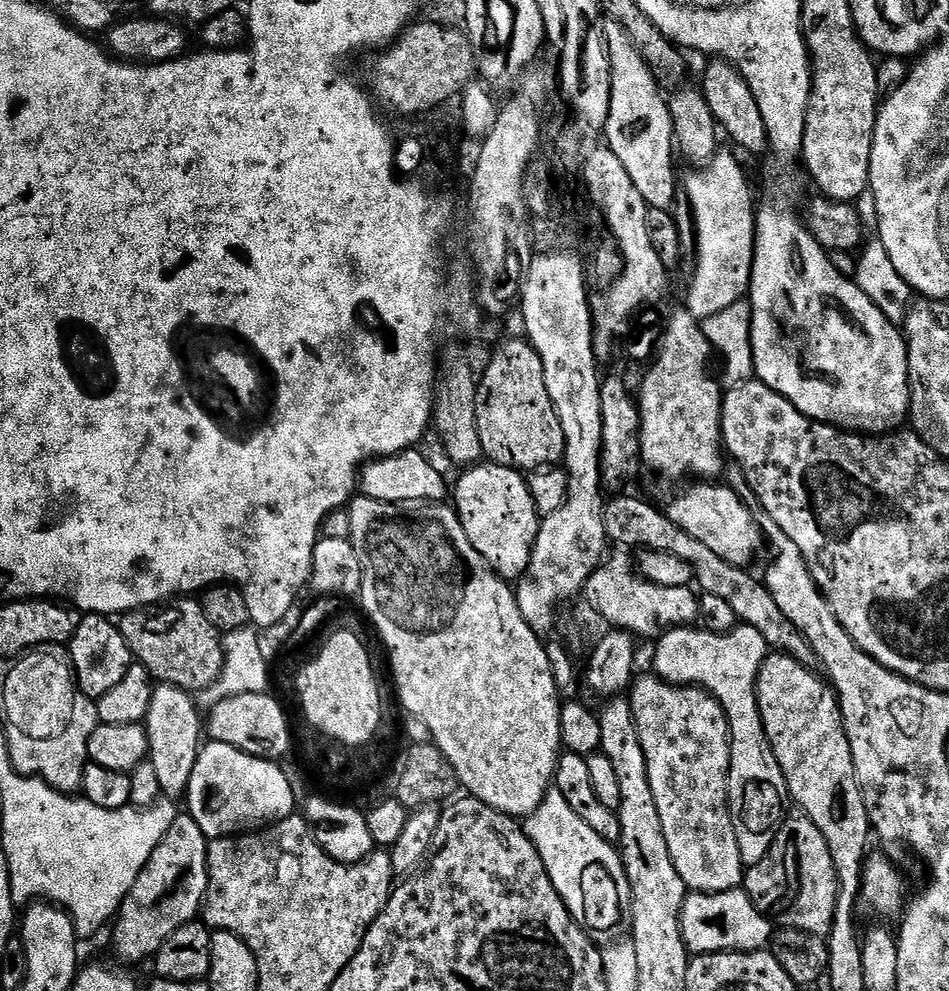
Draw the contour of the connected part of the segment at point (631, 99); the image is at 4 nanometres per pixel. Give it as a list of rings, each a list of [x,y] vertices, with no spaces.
[[[605,23],[604,37],[610,50],[612,71],[610,114],[602,129],[603,135],[608,135],[606,143],[614,154],[618,154],[622,166],[626,166],[626,174],[630,174],[634,186],[638,186],[648,207],[671,209],[678,191],[678,176],[676,180],[676,172],[672,169],[674,137],[665,93],[660,93],[661,85],[656,75],[648,69],[648,64],[634,42],[630,42],[630,34],[626,34],[622,25]]]

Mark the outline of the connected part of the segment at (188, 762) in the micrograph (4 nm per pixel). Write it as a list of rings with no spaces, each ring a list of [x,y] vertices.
[[[157,683],[152,689],[148,730],[148,760],[160,781],[164,796],[179,801],[190,786],[190,774],[194,774],[194,762],[202,747],[202,712],[196,709],[193,693],[184,692],[178,686]]]

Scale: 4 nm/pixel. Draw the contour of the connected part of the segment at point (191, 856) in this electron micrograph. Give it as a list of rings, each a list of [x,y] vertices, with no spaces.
[[[176,815],[170,830],[166,830],[166,838],[150,854],[150,862],[142,866],[142,874],[130,886],[130,894],[126,894],[115,917],[112,944],[122,959],[132,964],[139,960],[151,961],[174,930],[193,923],[201,915],[208,896],[209,843],[208,836],[202,834],[192,816]]]

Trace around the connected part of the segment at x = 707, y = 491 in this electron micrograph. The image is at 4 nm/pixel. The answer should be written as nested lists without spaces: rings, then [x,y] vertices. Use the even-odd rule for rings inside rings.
[[[692,482],[688,489],[681,496],[676,496],[666,505],[668,517],[676,523],[682,530],[686,530],[686,534],[690,534],[692,538],[698,538],[698,542],[706,542],[706,546],[710,546],[710,550],[714,550],[714,554],[718,554],[718,558],[722,558],[726,562],[730,562],[739,568],[748,568],[751,560],[760,552],[760,547],[765,547],[766,536],[760,533],[760,524],[756,521],[754,513],[748,509],[748,504],[744,501],[745,497],[741,493],[734,491],[731,486],[725,486],[720,482]]]

